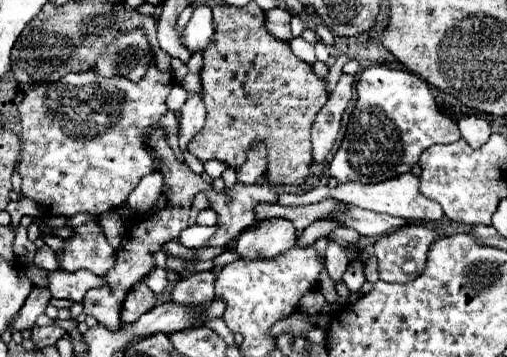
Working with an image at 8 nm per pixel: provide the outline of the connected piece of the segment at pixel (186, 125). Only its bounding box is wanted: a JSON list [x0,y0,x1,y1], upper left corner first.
[179,93,205,153]

